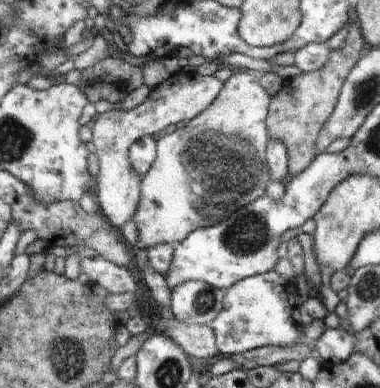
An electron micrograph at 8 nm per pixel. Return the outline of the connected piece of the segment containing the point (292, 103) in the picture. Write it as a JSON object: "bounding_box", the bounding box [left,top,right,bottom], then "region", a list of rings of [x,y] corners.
{"bounding_box":[266,22,364,176],"region":[[[353,22],[344,46],[332,50],[330,58],[327,58],[322,68],[310,72],[303,71],[302,74],[288,80],[276,96],[271,96],[266,118],[266,132],[268,132],[268,140],[282,142],[286,146],[290,176],[300,174],[304,167],[316,158],[318,133],[330,118],[348,73],[360,60],[364,42],[359,25]]]}

